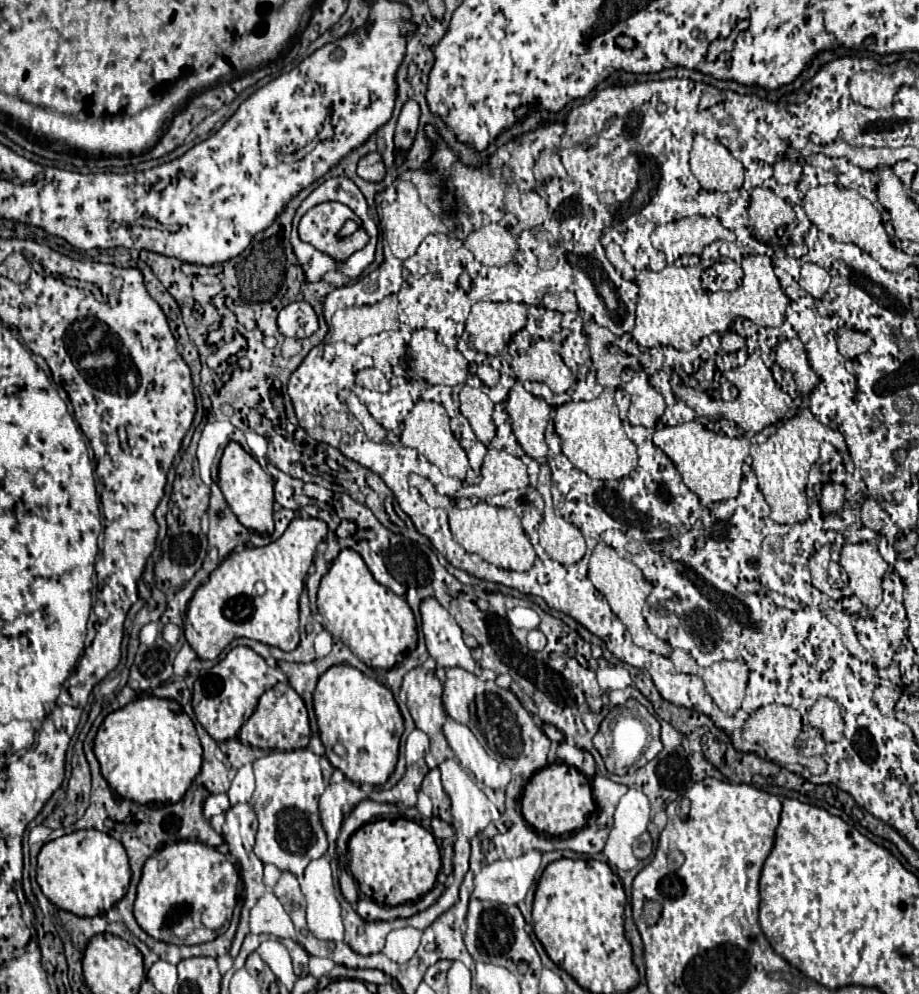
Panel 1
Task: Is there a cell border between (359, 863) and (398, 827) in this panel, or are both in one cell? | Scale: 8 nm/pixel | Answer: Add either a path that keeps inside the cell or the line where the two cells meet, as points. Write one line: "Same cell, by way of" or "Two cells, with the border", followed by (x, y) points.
Same cell, by way of (369, 859), (375, 829), (384, 827)

